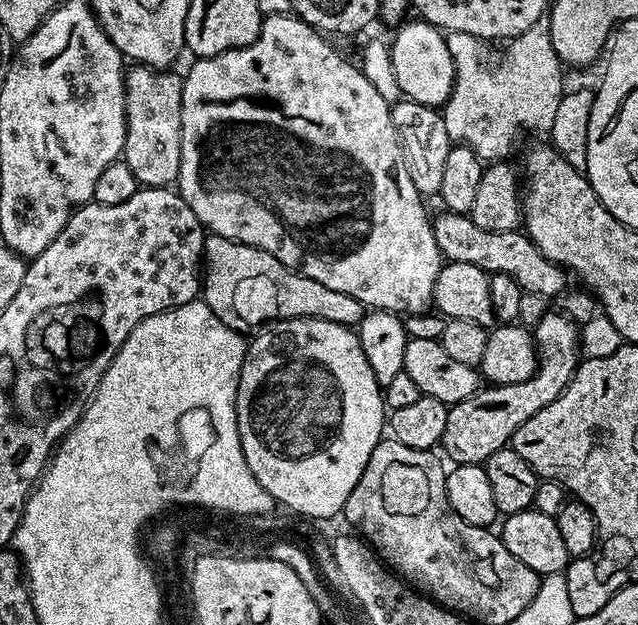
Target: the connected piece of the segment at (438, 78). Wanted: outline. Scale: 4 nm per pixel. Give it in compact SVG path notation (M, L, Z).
M403 21L393 31L394 42L389 43L396 84L400 84L403 95L409 101L441 108L446 105L454 87L454 61L452 52L448 52L446 34L429 22L410 21Z

